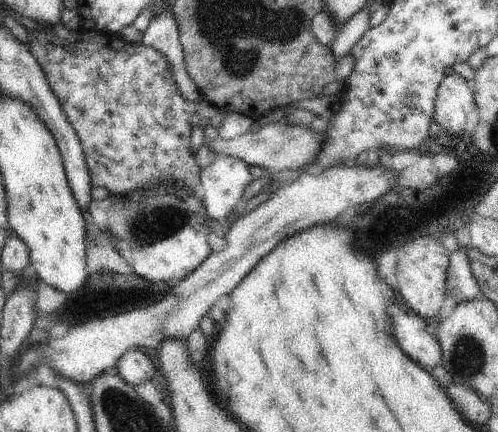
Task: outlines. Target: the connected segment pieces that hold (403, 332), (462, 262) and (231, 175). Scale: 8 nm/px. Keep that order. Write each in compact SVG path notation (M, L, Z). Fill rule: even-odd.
M400 310L400 316L394 318L394 336L406 356L430 372L432 368L441 365L443 352L434 336L426 331L423 317L414 312Z
M458 245L456 250L449 254L446 294L450 294L458 304L478 297L480 292L476 277L471 271L467 250Z
M217 156L199 174L198 194L211 220L222 220L238 204L252 182L249 165L238 157Z

